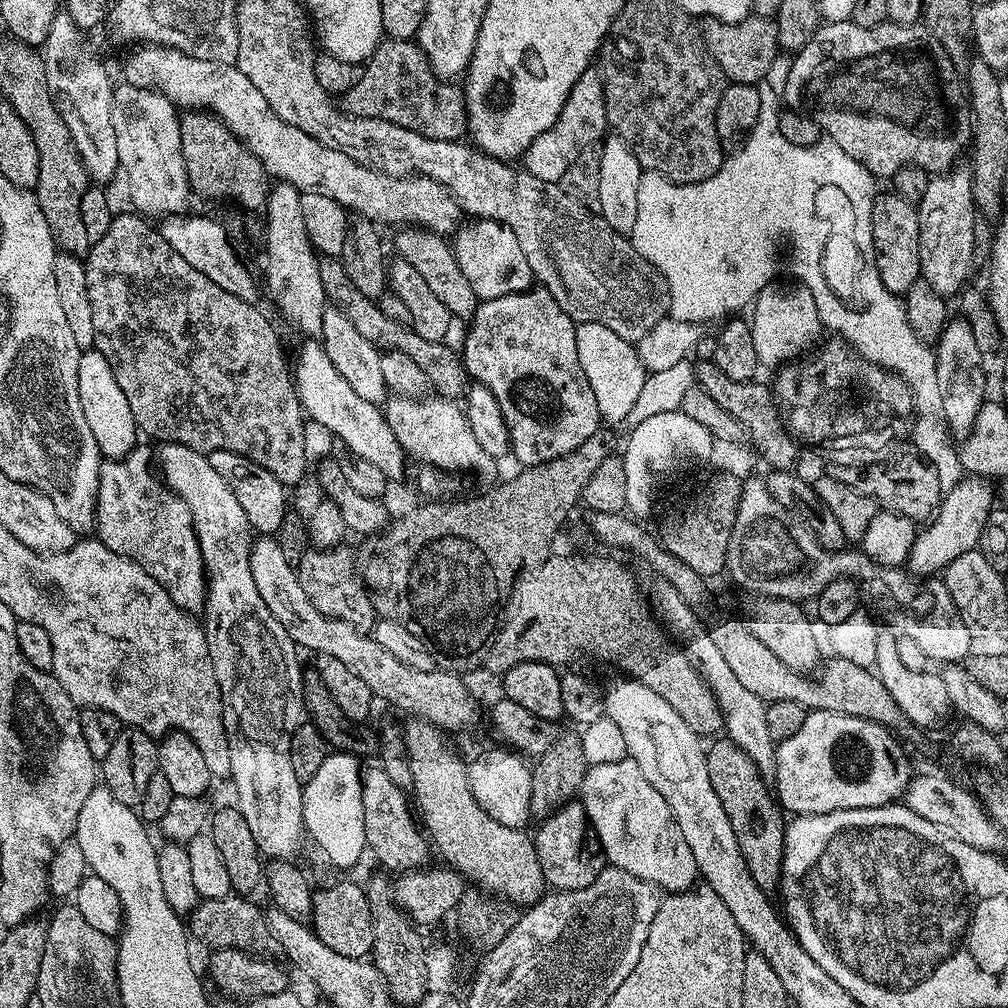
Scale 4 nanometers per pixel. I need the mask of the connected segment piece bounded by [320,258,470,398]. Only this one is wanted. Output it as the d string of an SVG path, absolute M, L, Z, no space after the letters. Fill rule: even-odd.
M324 258L320 260L320 273L322 274L322 290L324 291L325 301L331 307L338 310L338 314L344 317L354 325L354 330L366 338L379 350L391 350L408 355L410 359L419 366L422 374L426 374L431 391L440 398L460 398L463 397L470 384L468 371L464 369L463 359L452 348L448 348L447 343L426 342L426 338L421 338L406 324L399 324L392 317L382 314L377 301L366 298L354 282L346 274L342 262L338 258ZM436 391L436 392L435 392Z

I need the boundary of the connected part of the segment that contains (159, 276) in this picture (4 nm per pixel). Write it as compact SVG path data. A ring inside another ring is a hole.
M127 210L121 214L113 215L110 222L110 230L98 238L98 242L93 244L86 259L84 269L86 270L86 286L88 287L88 297L90 306L94 314L94 348L110 362L110 370L114 370L114 378L118 378L118 386L122 386L122 394L126 394L126 402L130 402L130 414L134 414L134 422L141 433L153 436L156 442L167 442L169 444L181 444L190 446L194 450L202 453L217 452L218 450L230 450L234 454L242 454L258 466L269 470L285 487L301 482L305 472L306 450L304 448L304 424L306 417L303 408L300 407L300 399L296 397L296 387L290 370L286 368L284 362L284 352L280 349L280 342L276 338L276 332L272 329L272 324L255 308L252 300L243 300L210 282L206 274L194 270L170 242L161 238L159 231L147 224L143 215L135 211Z

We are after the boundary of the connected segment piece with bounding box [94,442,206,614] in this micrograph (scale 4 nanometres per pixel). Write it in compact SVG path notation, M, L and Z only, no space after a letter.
M144 442L137 443L127 456L121 456L118 460L105 459L101 463L94 532L106 547L114 550L114 554L122 554L138 566L142 566L142 570L146 570L150 578L160 583L162 590L166 590L166 594L174 598L174 602L183 612L203 613L206 599L206 573L204 556L200 552L200 544L196 541L196 532L192 528L192 515L184 499L171 491L154 471L153 449L151 452Z

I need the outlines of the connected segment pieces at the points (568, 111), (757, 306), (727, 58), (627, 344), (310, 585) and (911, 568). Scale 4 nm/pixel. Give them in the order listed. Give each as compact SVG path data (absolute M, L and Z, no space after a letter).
M591 67L584 71L582 78L578 78L578 82L570 90L554 126L550 126L550 130L546 130L544 135L539 136L524 152L523 171L542 182L557 183L562 178L562 174L569 169L570 164L583 151L591 149L596 139L599 141L605 135L607 128L608 115L604 101L604 84L600 81L599 71Z
M799 282L776 283L767 284L756 295L750 308L754 354L758 354L760 364L764 366L766 364L783 366L789 362L799 361L801 357L811 353L817 347L821 339L820 332L822 333L818 309L814 306L814 294L810 294L808 287Z
M749 14L745 20L733 24L705 19L700 24L700 35L704 37L706 50L712 55L712 61L719 66L725 81L734 84L759 85L781 51L776 21L766 16Z
M598 322L577 324L576 341L578 342L578 362L582 362L582 374L594 390L594 402L598 402L601 421L612 424L627 421L634 401L644 385L644 363L636 353L633 341L622 338Z
M347 546L305 551L298 560L298 575L302 590L306 590L306 598L310 598L310 602L314 602L314 606L318 606L322 614L346 622L354 626L354 630L365 634L373 631L378 615L372 608L372 600L358 571L358 564L356 568L356 560Z
M961 482L949 492L943 493L935 516L931 517L924 526L928 528L921 527L917 531L916 541L910 550L906 565L909 573L920 578L943 573L948 564L954 562L954 558L962 558L962 554L973 551L979 545L982 526L994 507L994 488L992 490L988 485L991 483L980 483L984 484Z

